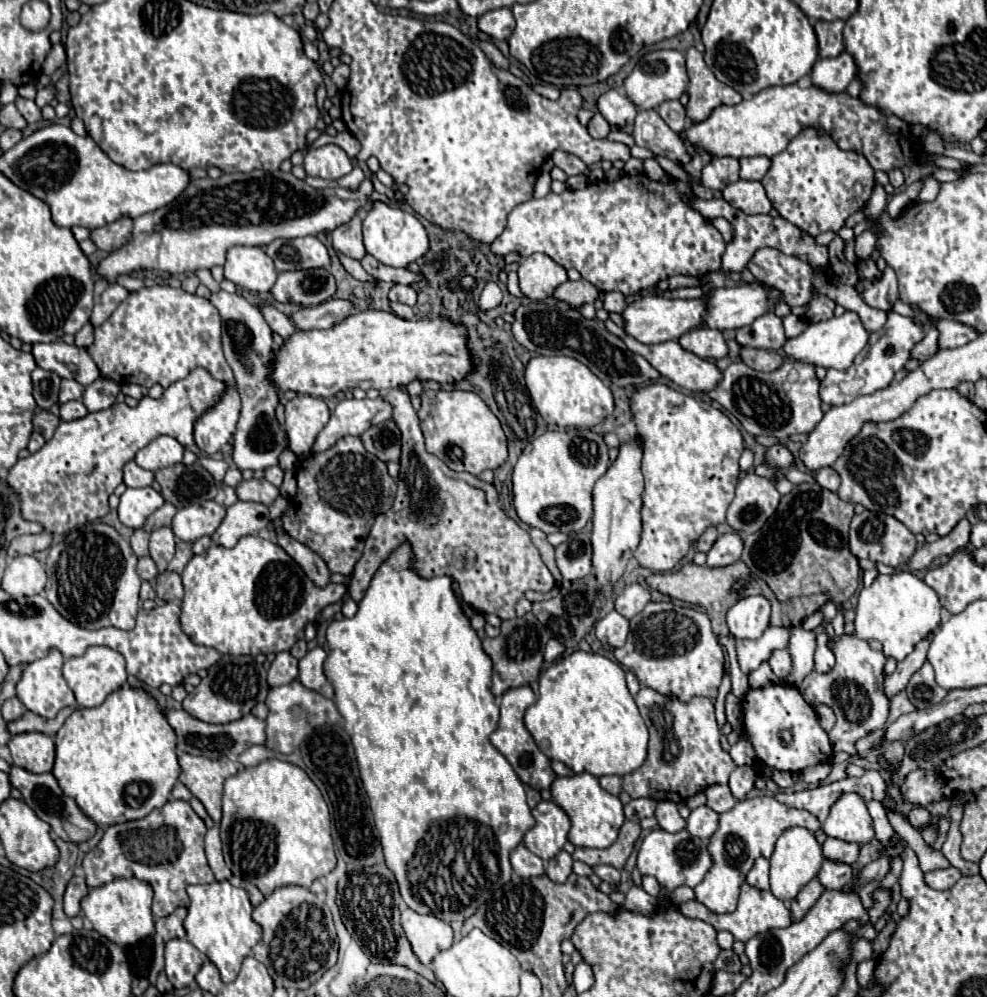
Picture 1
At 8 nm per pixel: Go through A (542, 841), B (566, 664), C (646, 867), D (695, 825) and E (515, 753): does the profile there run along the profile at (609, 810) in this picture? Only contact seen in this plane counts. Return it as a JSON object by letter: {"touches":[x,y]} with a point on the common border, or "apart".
{"A":{"touches":[566,814]},"B":{"touches":[587,772]},"C":"apart","D":"apart","E":{"touches":[552,782]}}

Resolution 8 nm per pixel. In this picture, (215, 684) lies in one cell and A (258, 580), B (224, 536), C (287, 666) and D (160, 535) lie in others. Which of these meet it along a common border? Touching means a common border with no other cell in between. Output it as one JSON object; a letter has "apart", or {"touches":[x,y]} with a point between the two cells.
{"A":{"touches":[239,654]},"B":"apart","C":{"touches":[266,677]},"D":"apart"}

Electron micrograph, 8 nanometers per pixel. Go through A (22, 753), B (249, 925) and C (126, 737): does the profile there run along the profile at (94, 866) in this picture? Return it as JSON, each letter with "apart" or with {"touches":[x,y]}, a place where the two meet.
{"A":"apart","B":{"touches":[195,883]},"C":{"touches":[139,818]}}

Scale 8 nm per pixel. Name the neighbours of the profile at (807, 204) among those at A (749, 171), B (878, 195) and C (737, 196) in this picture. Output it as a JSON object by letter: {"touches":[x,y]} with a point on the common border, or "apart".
{"A":{"touches":[767,170]},"B":{"touches":[870,197]},"C":{"touches":[767,194]}}

